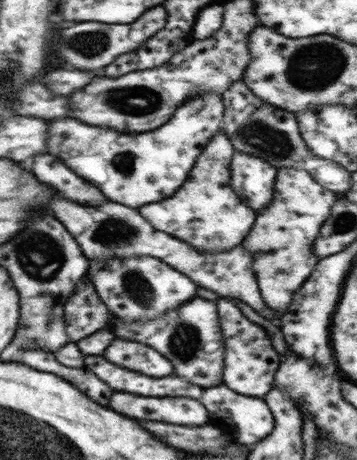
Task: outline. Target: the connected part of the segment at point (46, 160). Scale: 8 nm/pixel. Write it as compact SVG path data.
M40 154L32 158L30 170L38 176L38 180L50 184L68 200L90 204L90 206L100 202L100 190L96 190L92 184L84 182L80 176L70 172L62 162L58 162L50 154Z

